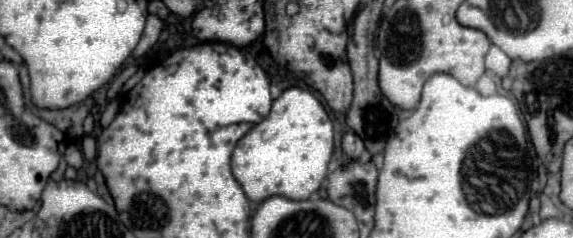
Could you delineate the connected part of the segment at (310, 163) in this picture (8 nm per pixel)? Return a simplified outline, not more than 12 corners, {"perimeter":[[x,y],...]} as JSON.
{"perimeter":[[293,86],[237,142],[250,201],[307,200],[327,176],[334,126]]}

